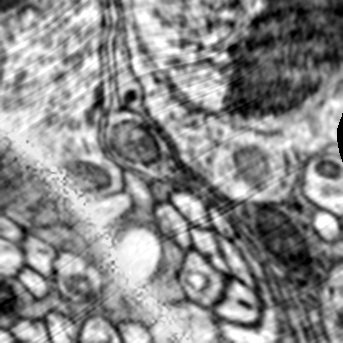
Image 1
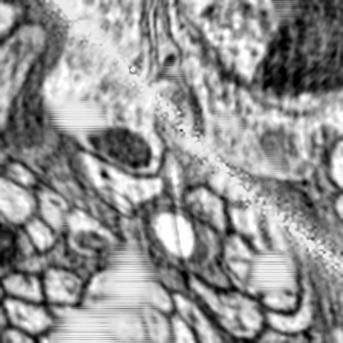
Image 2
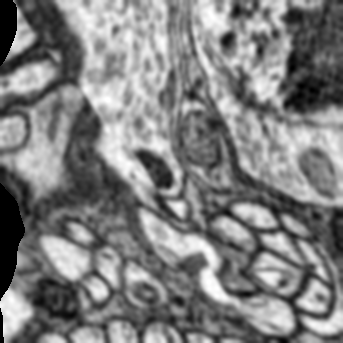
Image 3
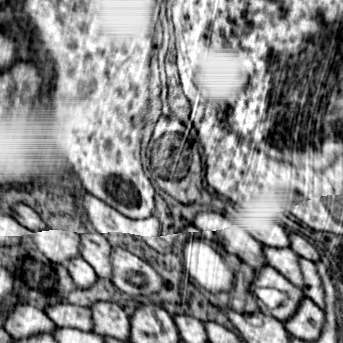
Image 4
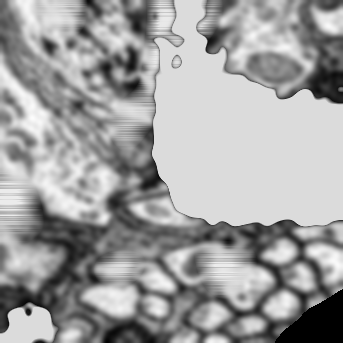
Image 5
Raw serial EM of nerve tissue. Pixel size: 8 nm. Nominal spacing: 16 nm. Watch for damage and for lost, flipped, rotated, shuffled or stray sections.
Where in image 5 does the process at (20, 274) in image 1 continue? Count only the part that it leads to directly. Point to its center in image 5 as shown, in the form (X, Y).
(158, 307)

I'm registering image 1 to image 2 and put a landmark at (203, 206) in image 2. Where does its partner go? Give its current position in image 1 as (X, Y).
(171, 224)

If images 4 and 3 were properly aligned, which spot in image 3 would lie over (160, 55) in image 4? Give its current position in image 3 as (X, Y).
(176, 20)

